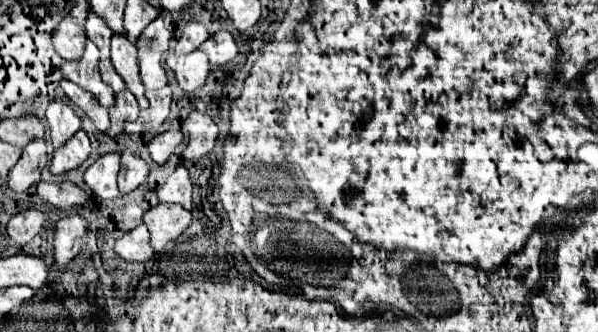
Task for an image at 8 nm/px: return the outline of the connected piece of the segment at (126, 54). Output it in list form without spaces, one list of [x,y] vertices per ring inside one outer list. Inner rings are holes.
[[[113,34],[111,38],[111,62],[115,70],[123,76],[127,88],[135,94],[139,108],[145,110],[149,106],[145,98],[145,88],[139,78],[139,66],[137,66],[137,48],[127,40],[127,34]]]

